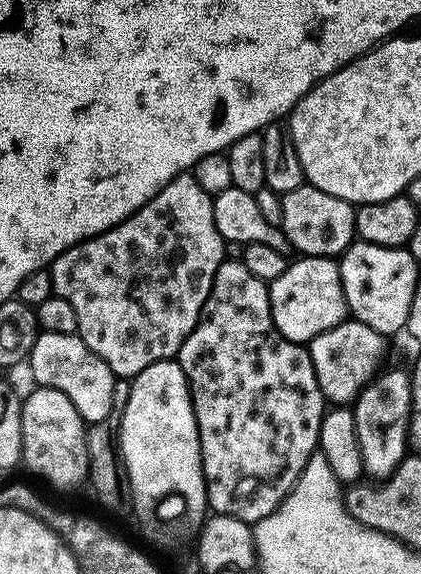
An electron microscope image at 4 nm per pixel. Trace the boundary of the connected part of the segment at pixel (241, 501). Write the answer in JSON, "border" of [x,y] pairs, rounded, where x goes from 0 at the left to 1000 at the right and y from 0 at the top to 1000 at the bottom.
{"border":[[[537,453],[511,474],[501,509],[477,538],[477,554],[468,561],[468,570],[449,580],[444,592],[430,601],[418,629],[428,631],[439,659],[449,664],[449,688],[458,699],[468,751],[477,761],[477,807],[487,824],[487,859],[494,887],[508,897],[534,895],[539,901],[558,901],[589,913],[608,913],[644,892],[653,892],[653,885],[667,880],[667,875],[691,857],[691,850],[705,841],[705,833],[720,822],[729,801],[755,782],[758,746],[777,713],[777,695],[762,688],[758,662],[748,655],[748,641],[739,634],[732,608],[717,598],[682,592],[663,578],[644,544],[634,493],[615,488],[615,481],[596,481],[596,474],[587,474],[580,455],[551,456],[551,453]]]}

